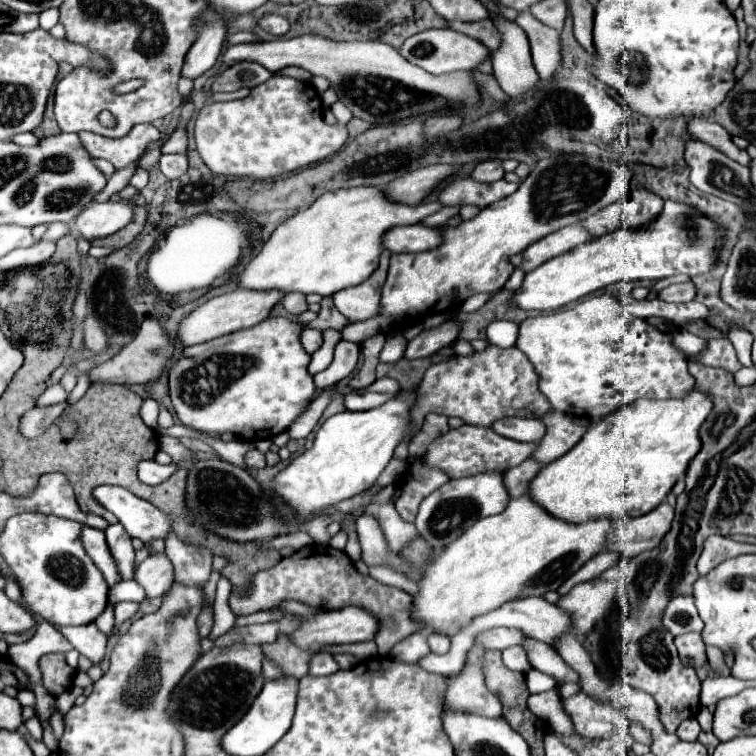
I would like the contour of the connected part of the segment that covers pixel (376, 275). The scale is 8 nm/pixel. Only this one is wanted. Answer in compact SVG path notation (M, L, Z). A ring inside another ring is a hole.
M384 251L380 257L378 269L362 285L342 289L340 293L334 295L336 309L350 323L366 321L380 313L380 293L382 293L382 285L386 281L386 273L388 273L388 261L390 261L390 253Z

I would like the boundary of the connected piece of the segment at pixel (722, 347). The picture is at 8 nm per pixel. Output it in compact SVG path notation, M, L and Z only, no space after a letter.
M712 339L712 341L708 341L708 347L700 355L690 357L690 359L702 361L704 365L710 365L710 367L730 369L730 373L736 373L738 369L742 369L742 363L736 357L736 349L728 339Z

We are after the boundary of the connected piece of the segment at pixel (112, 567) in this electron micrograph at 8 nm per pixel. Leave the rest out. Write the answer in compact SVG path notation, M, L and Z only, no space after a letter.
M84 527L82 529L82 543L86 553L92 557L92 561L98 565L98 569L104 573L104 579L108 583L108 587L112 589L116 583L120 583L120 575L116 569L116 561L112 559L112 553L108 549L104 531L92 529L92 527Z

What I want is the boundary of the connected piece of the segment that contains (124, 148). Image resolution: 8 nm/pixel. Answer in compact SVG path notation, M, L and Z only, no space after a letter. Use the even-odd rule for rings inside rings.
M136 125L126 137L120 139L106 139L102 135L88 131L82 131L80 139L92 157L106 159L116 169L122 169L132 161L136 161L148 143L160 139L160 131L152 125Z

